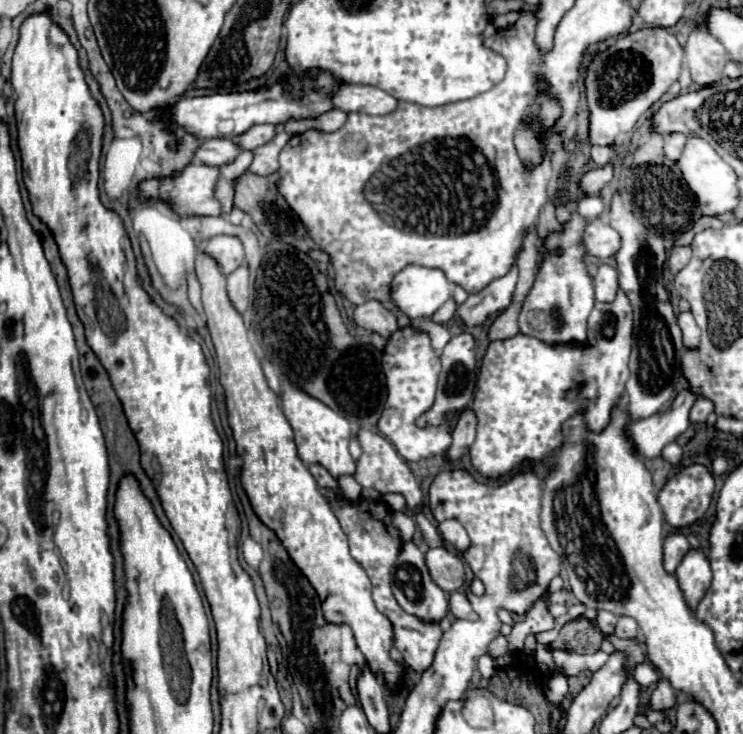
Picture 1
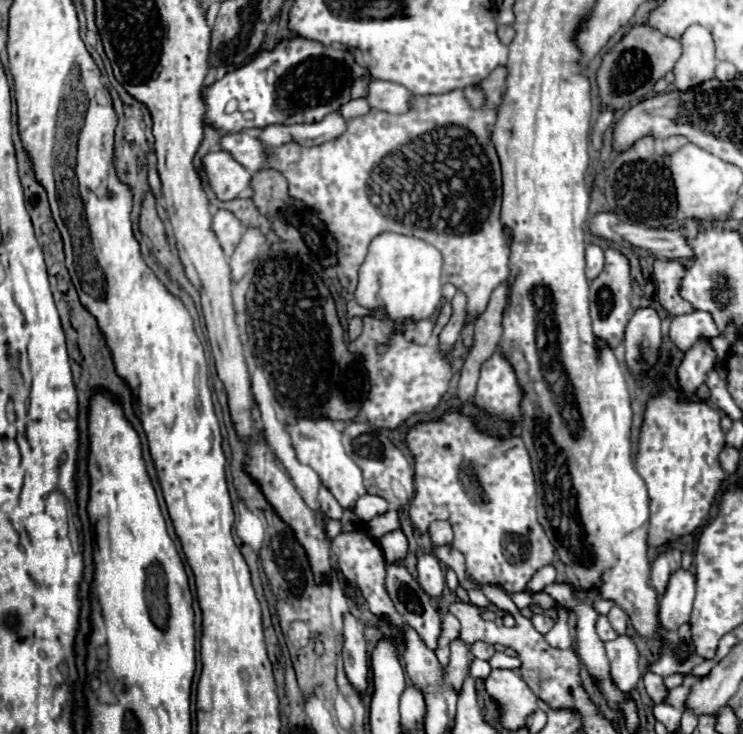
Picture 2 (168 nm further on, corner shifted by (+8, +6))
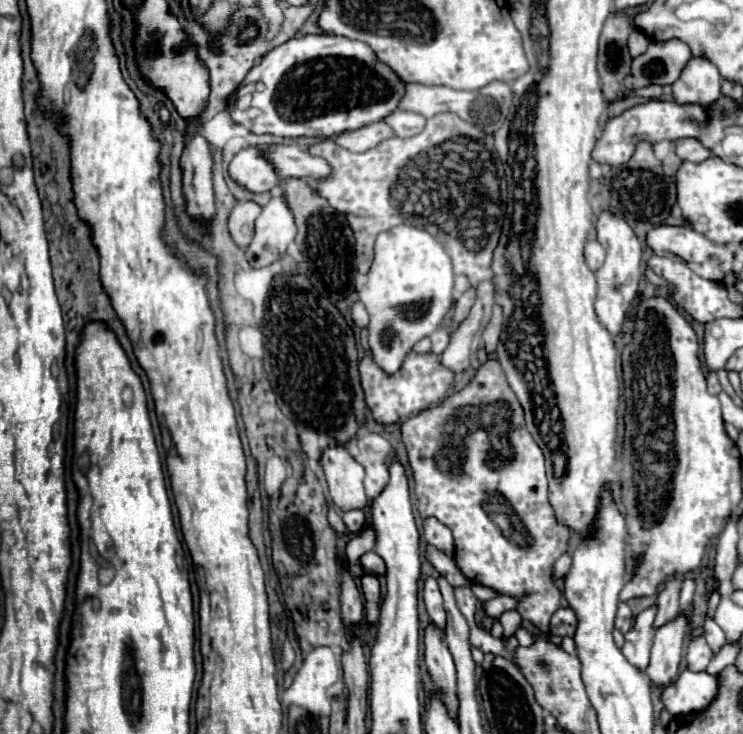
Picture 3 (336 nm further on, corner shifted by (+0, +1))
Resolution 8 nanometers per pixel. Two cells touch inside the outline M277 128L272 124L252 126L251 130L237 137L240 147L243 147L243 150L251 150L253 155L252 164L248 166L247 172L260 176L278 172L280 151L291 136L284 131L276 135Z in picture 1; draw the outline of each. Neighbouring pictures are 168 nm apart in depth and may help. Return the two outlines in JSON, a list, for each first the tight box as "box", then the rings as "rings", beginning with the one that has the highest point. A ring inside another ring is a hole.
[{"box":[237,124,277,150],"rings":[[[272,124],[252,126],[251,130],[237,137],[238,143],[240,143],[240,147],[243,147],[243,150],[254,150],[275,139],[277,128]]]},{"box":[247,131,291,176],"rings":[[[280,131],[271,142],[251,150],[253,161],[248,166],[247,172],[260,176],[268,176],[278,172],[280,151],[290,138],[291,136],[288,133]]]}]

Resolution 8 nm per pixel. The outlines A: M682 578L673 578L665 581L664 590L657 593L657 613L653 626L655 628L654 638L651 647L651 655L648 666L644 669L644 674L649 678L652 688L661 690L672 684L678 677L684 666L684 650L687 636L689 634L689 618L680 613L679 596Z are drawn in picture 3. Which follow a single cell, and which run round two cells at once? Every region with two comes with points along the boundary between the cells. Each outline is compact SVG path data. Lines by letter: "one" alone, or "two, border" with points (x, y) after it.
A: two, border (679, 613), (670, 621), (655, 629)

